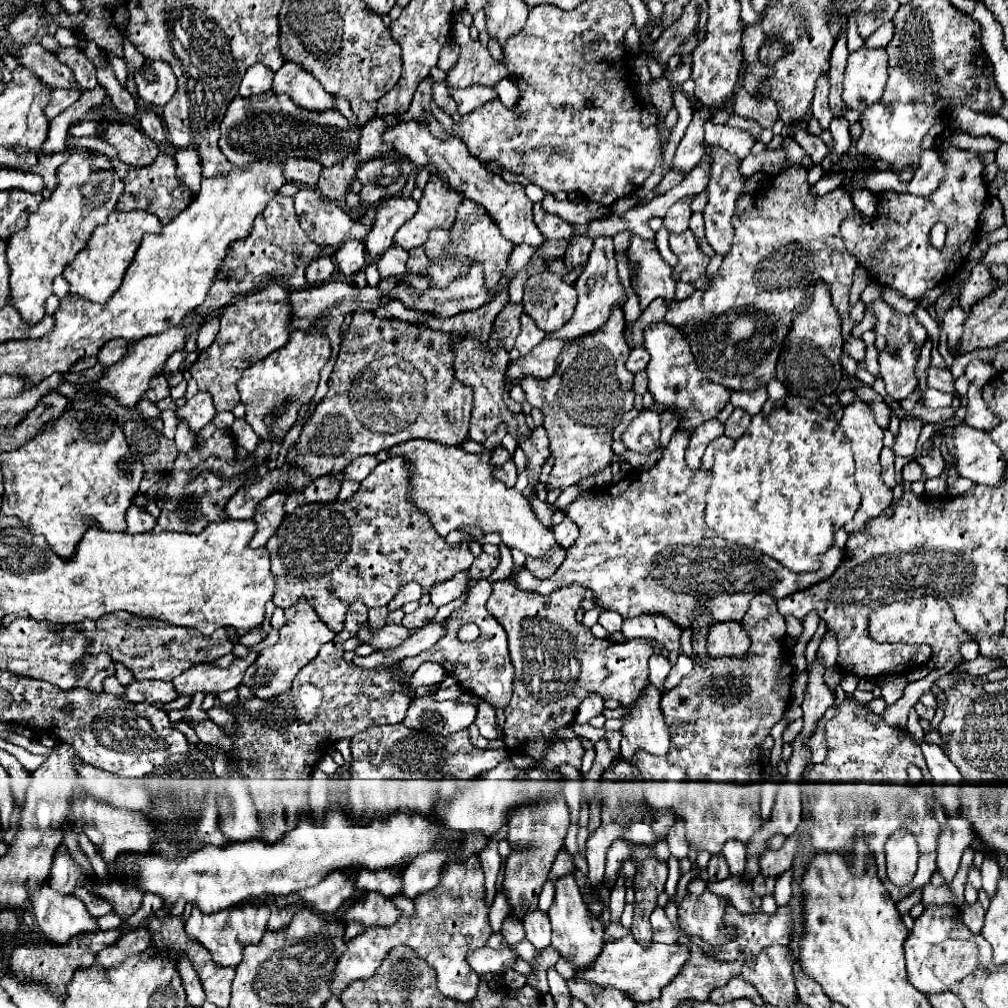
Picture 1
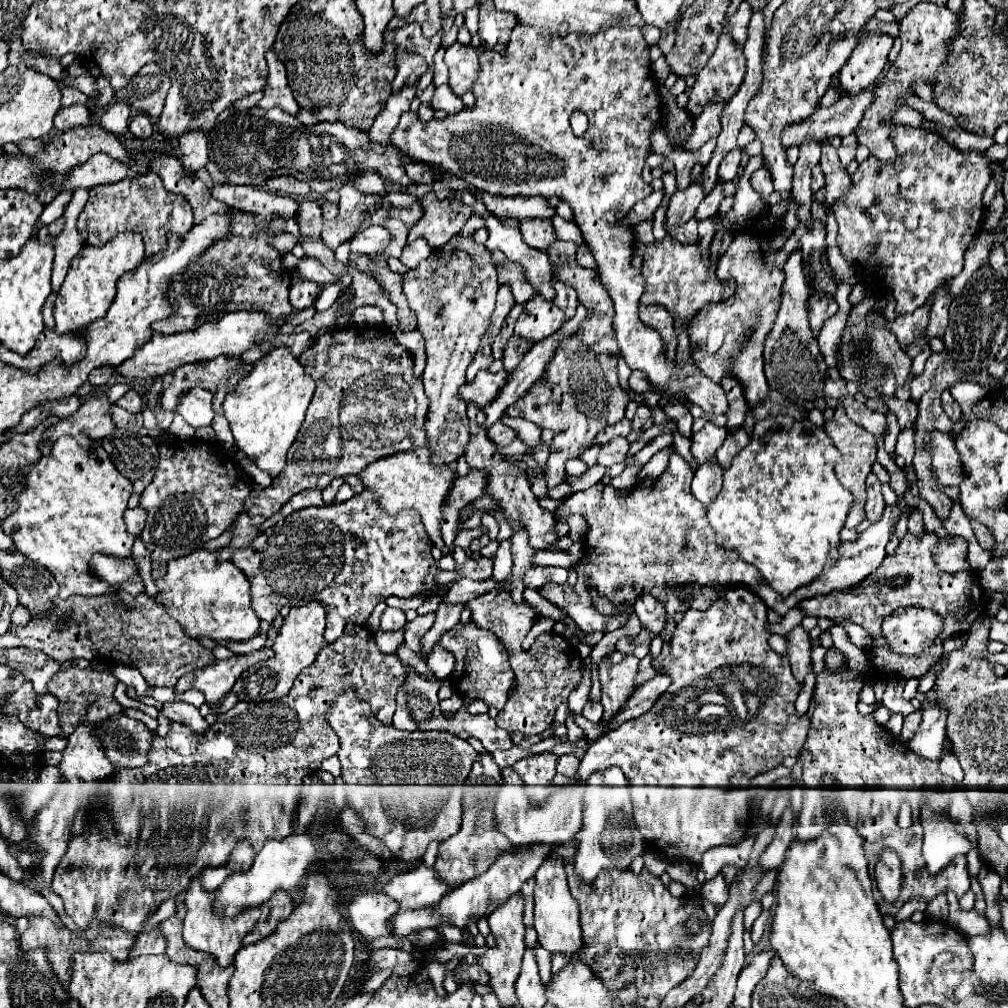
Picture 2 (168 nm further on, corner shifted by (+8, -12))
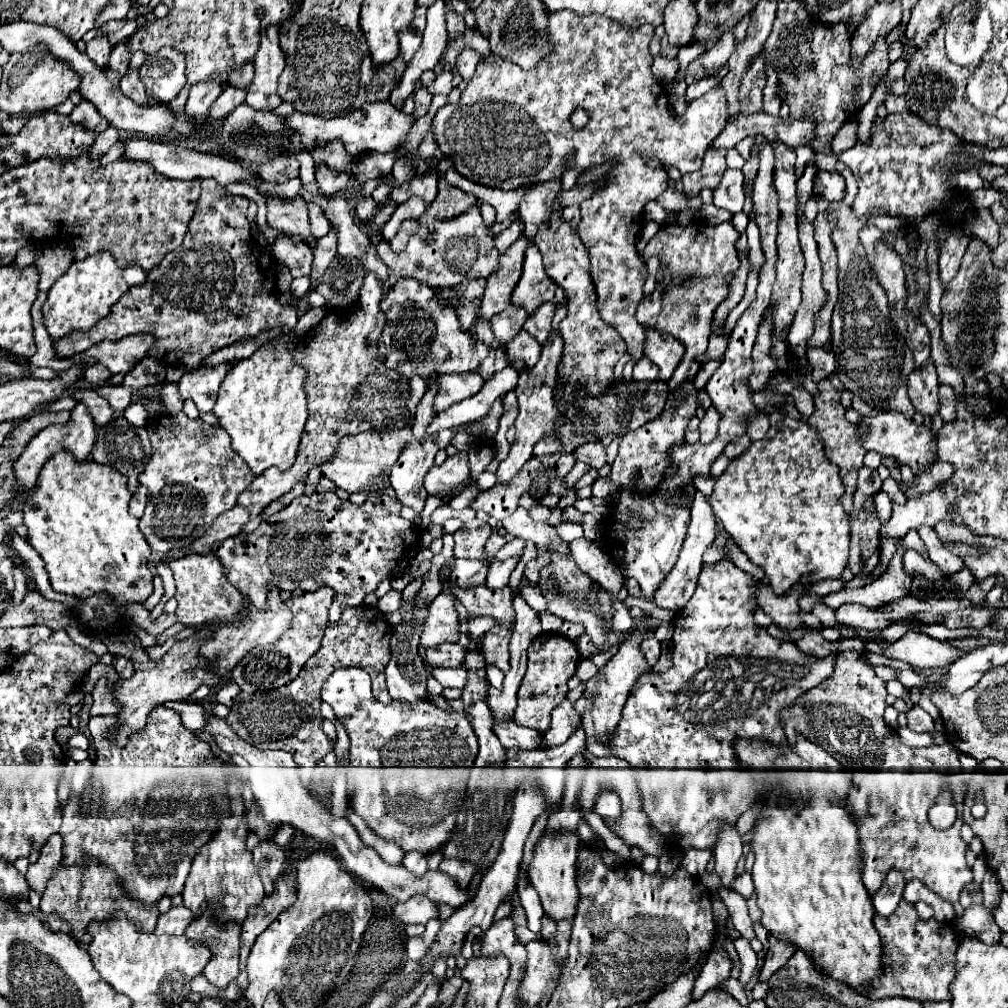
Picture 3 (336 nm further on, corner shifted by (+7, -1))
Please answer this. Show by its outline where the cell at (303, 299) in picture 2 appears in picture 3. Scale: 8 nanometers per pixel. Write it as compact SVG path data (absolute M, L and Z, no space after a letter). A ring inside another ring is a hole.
M305 276L305 278L297 278L297 280L293 280L291 282L291 294L295 296L295 298L303 298L303 296L307 296L307 292L311 290L311 278L309 276Z

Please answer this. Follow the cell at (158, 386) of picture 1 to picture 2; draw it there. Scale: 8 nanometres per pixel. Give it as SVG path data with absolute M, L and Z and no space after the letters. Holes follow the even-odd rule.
M128 391L124 397L120 397L116 401L116 405L130 411L130 413L138 413L142 409L142 397L136 391Z

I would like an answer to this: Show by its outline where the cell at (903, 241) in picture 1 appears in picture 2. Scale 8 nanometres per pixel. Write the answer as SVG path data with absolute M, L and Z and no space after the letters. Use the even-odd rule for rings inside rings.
M896 125L890 133L892 141L894 141L894 149L896 149L896 161L892 163L880 163L876 161L876 157L868 157L866 161L862 161L856 169L856 173L852 175L852 189L848 193L848 197L836 205L836 221L838 221L838 249L842 251L842 255L848 261L858 261L858 263L866 263L872 245L876 245L874 257L872 257L872 267L866 267L866 273L876 277L878 281L884 279L884 285L892 289L894 297L896 297L896 313L904 315L904 313L914 313L918 307L926 305L926 301L930 299L930 295L936 291L936 287L940 287L944 281L956 277L964 265L964 251L968 247L968 243L976 237L976 233L980 231L980 219L984 215L984 205L982 205L982 195L992 179L992 159L988 159L984 153L980 151L958 151L954 147L950 147L942 137L938 137L936 133L926 133L920 127L906 127L906 125Z

